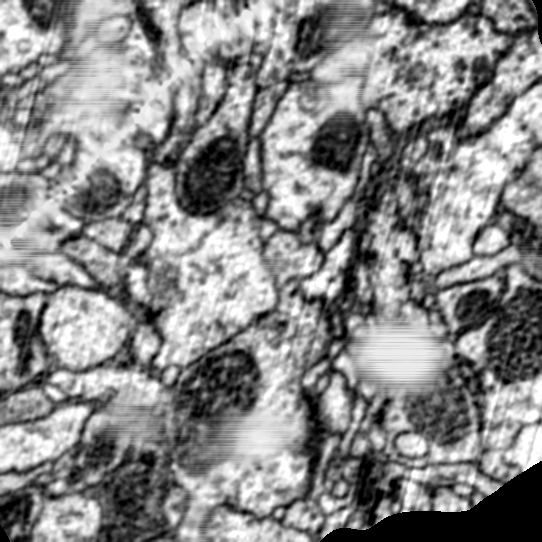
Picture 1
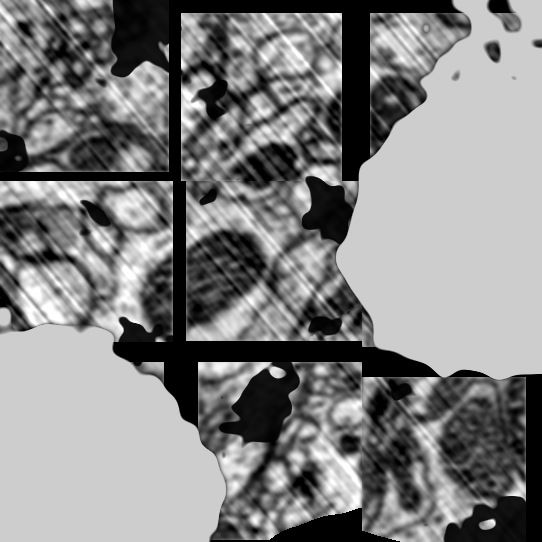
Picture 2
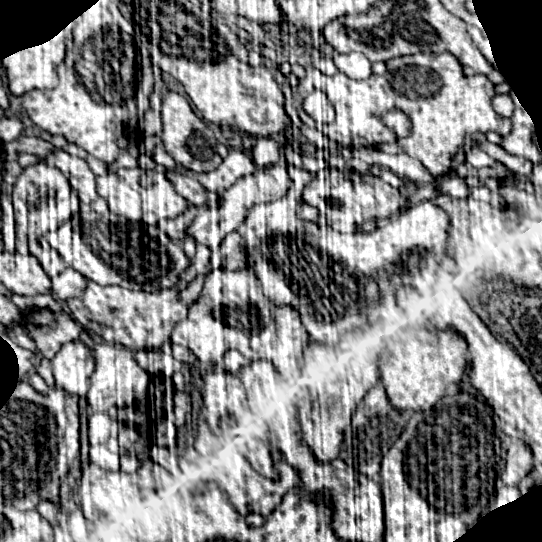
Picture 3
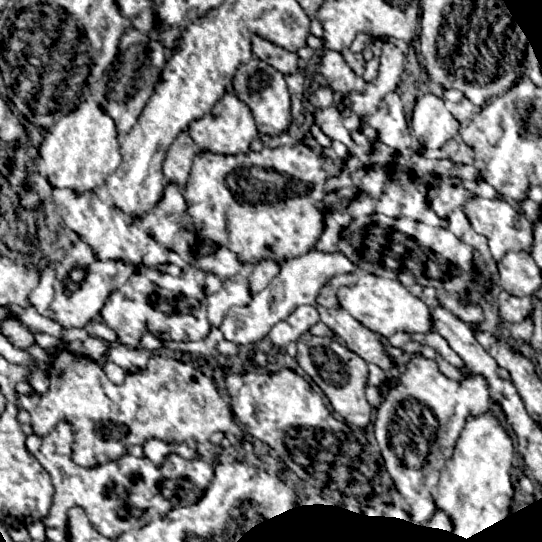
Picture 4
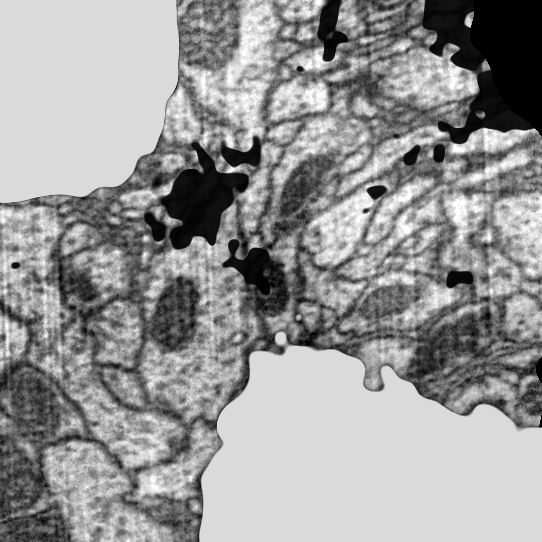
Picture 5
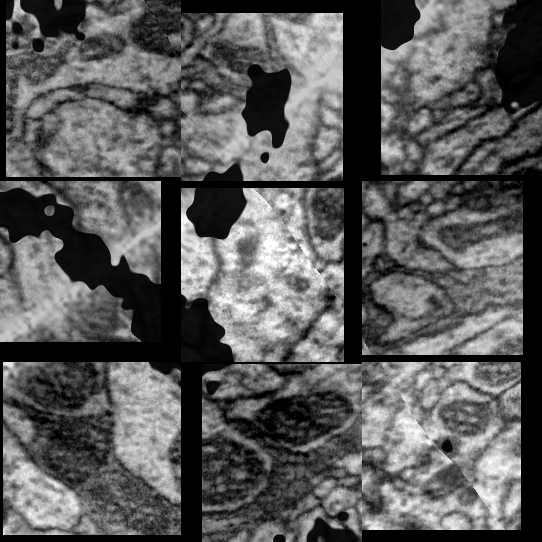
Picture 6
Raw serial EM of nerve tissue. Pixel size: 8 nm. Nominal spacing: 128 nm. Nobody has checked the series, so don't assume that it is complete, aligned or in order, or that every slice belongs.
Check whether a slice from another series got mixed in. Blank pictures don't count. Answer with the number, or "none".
none

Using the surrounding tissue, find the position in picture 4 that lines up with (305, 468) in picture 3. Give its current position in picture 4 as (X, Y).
(204, 28)

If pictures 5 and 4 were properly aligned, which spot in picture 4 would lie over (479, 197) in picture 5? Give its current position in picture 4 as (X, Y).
(474, 428)

